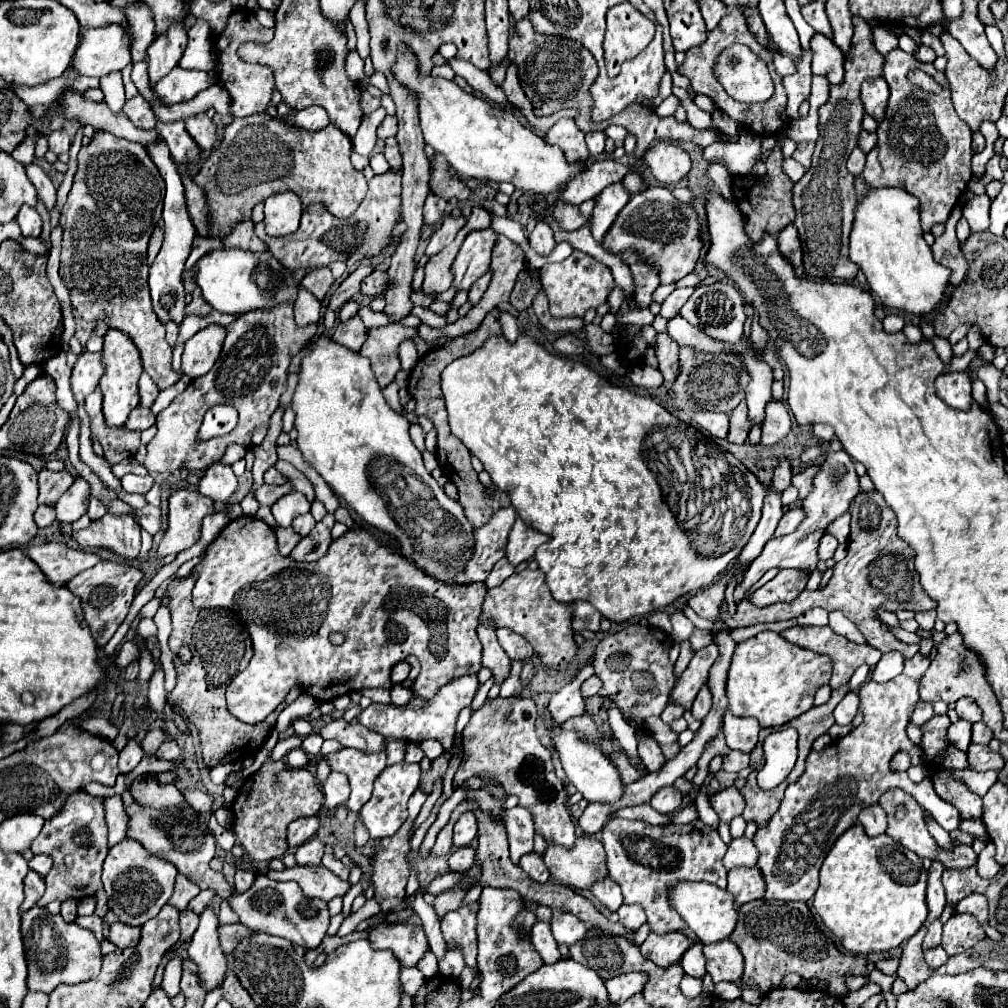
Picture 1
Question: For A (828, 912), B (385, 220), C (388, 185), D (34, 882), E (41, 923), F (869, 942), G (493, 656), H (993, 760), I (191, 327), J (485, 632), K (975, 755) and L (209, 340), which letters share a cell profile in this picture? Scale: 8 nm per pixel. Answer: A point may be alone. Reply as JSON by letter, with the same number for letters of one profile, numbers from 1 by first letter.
{"A":1,"B":2,"C":2,"D":3,"E":4,"F":1,"G":5,"H":6,"I":7,"J":5,"K":6,"L":8}

